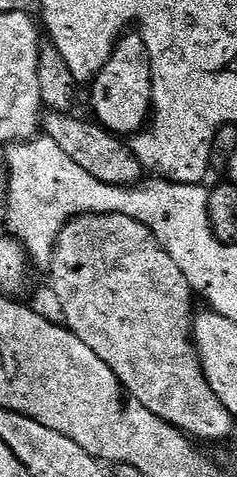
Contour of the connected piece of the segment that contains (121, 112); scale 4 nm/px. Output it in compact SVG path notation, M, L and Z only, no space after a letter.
M136 30L126 31L113 48L113 53L107 58L105 65L92 77L92 115L96 123L122 138L129 138L140 132L151 115L155 99L152 67L153 61L141 33Z

